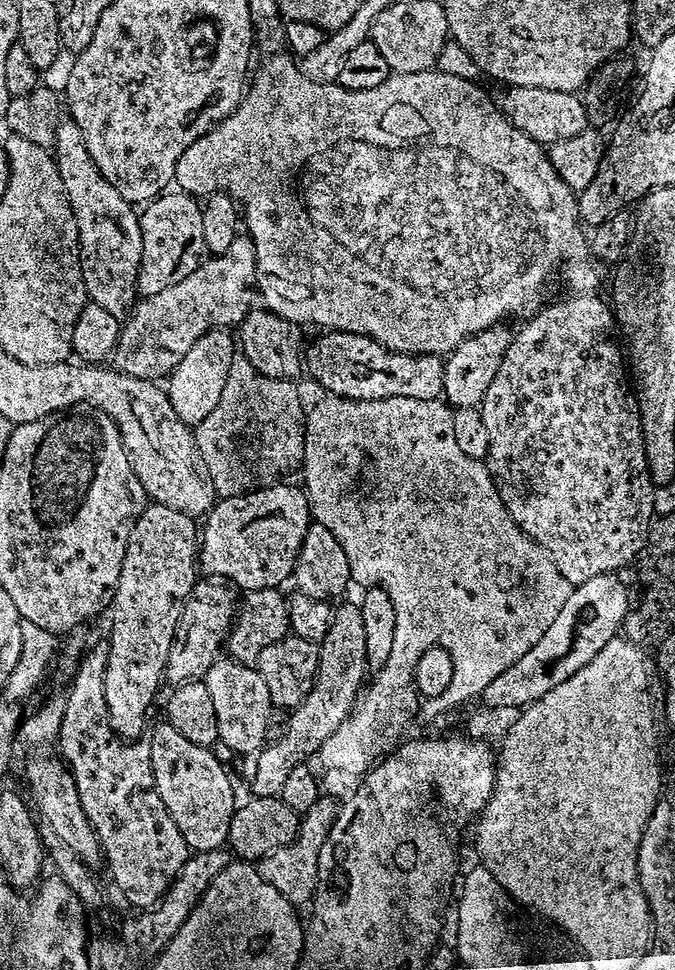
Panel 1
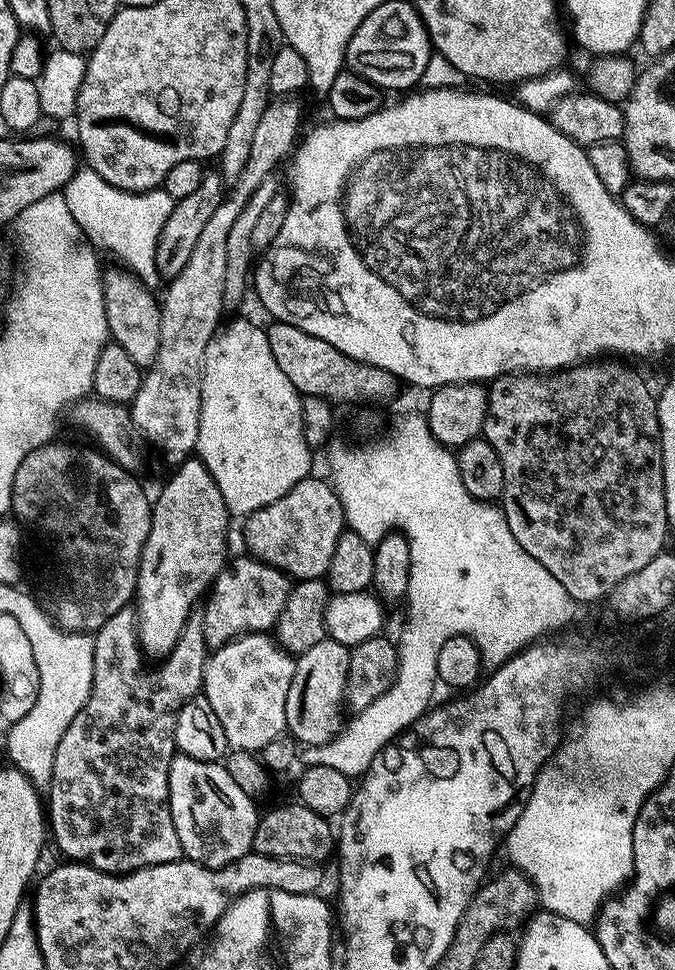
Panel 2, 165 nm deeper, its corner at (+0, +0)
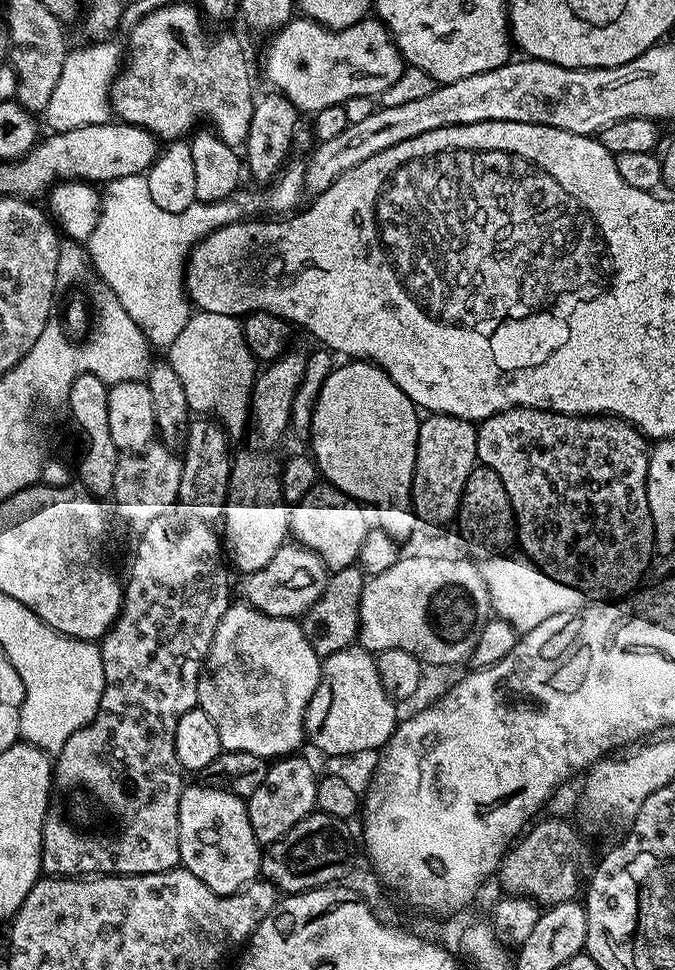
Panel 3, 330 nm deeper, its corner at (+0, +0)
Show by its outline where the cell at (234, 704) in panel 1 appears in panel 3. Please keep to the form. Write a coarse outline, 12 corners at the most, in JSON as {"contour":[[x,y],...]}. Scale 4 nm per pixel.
{"contour":[[229,603],[198,682],[226,752],[305,743],[322,658]]}

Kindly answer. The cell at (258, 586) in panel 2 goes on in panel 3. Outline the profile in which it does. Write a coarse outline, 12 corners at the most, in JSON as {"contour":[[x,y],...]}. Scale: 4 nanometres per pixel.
{"contour":[[286,542],[241,577],[239,597],[270,617],[295,619],[329,577],[313,551]]}

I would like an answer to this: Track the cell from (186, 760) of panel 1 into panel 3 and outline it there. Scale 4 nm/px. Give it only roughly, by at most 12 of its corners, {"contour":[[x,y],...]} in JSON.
{"contour":[[199,782],[178,802],[180,864],[220,896],[260,876],[247,803]]}

